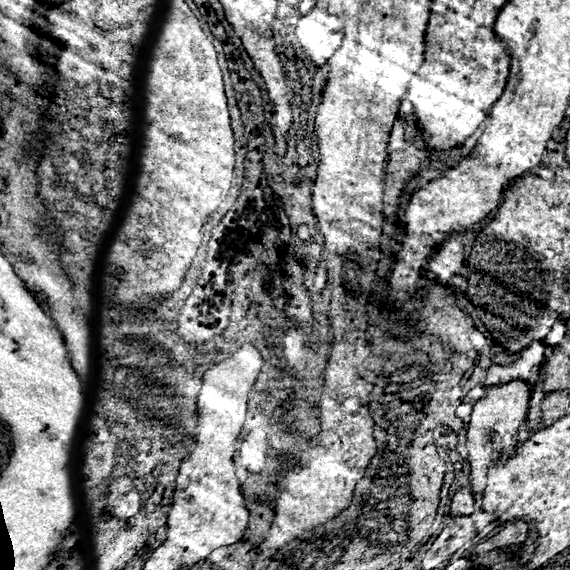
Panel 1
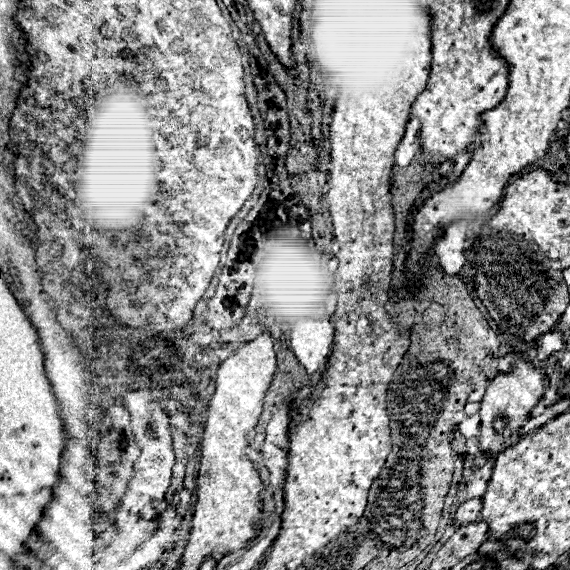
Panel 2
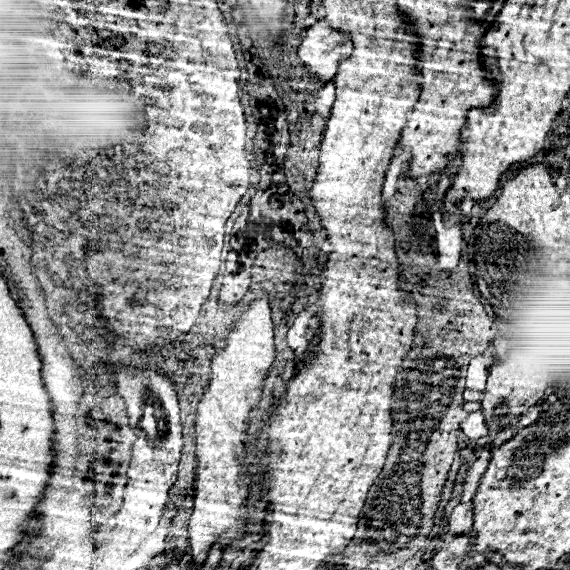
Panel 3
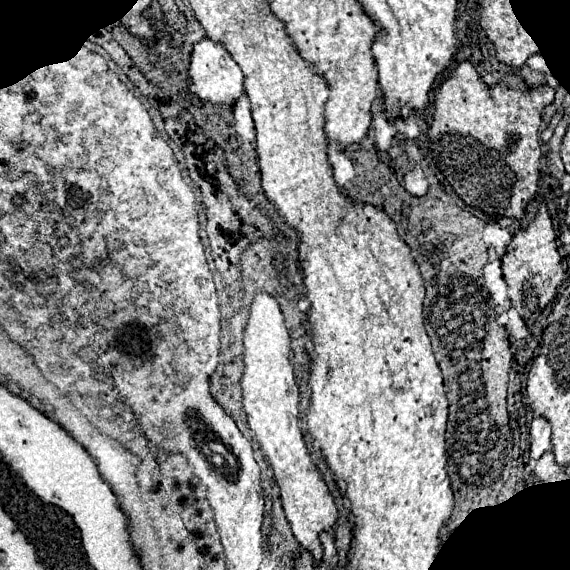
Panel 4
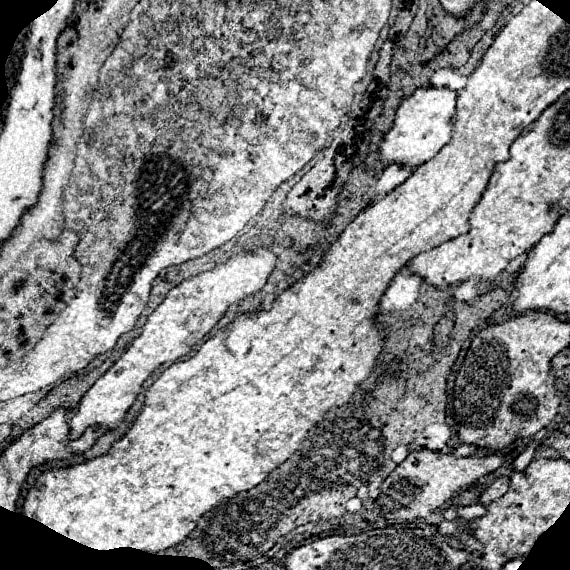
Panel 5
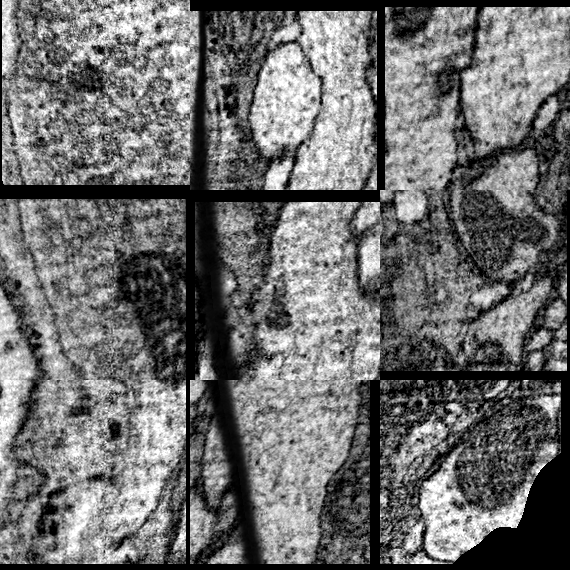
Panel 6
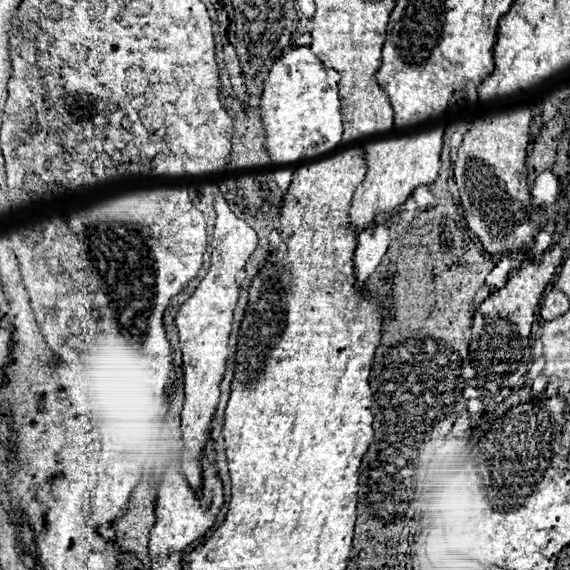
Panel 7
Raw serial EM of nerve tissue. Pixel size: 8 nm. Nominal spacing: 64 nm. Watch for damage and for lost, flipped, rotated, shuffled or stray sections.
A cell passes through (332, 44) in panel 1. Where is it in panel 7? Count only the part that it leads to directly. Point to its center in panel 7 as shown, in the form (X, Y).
(300, 107)

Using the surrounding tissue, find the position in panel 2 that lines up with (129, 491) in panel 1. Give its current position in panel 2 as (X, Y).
(154, 493)

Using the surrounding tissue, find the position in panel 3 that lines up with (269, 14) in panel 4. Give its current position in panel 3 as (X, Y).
(384, 32)

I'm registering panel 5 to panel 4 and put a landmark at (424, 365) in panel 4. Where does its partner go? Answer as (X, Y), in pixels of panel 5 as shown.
(284, 446)

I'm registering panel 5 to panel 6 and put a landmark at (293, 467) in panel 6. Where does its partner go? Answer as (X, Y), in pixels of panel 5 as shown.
(209, 461)

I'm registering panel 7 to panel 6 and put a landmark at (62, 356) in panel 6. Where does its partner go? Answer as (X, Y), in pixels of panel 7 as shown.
(42, 330)

